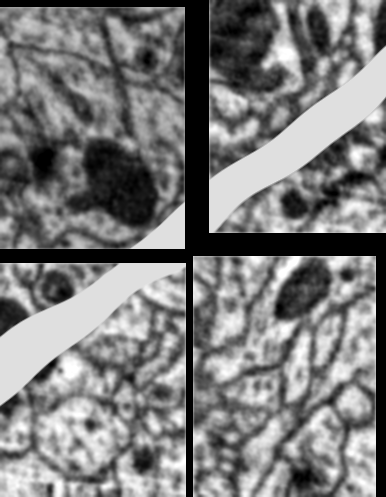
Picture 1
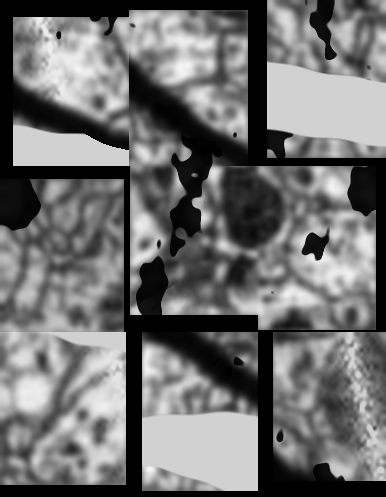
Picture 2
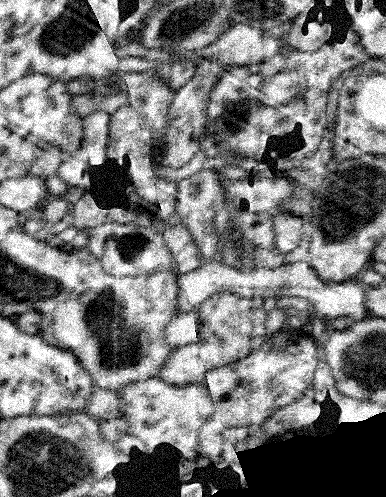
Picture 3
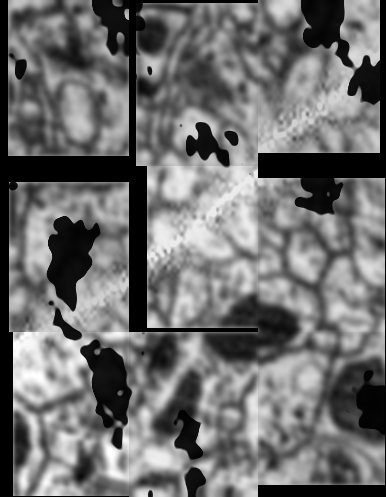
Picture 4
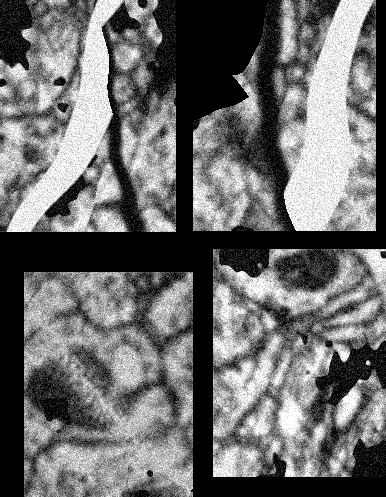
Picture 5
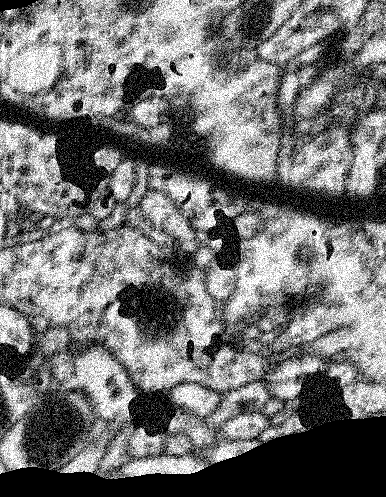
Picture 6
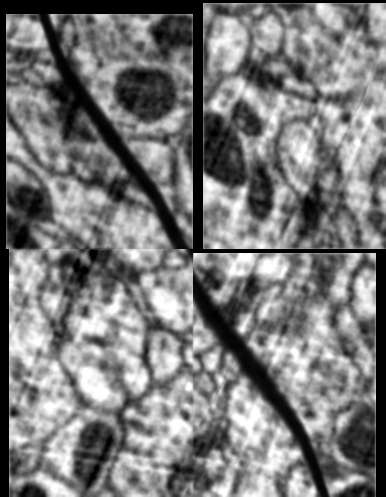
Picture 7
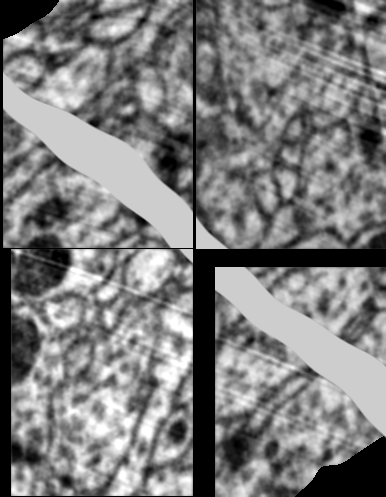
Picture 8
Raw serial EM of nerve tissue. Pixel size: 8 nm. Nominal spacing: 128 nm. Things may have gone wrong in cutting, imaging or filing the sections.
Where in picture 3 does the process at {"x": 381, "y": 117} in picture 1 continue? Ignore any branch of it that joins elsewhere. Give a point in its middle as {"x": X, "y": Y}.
{"x": 384, "y": 302}

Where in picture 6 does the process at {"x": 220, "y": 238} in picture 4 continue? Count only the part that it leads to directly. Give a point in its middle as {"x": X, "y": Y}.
{"x": 221, "y": 278}

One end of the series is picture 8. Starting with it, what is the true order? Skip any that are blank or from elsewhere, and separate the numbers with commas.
8, 7, 6, 5, 4, 3, 2, 1

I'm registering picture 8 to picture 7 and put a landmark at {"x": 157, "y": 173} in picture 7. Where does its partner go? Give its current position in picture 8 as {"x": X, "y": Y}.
{"x": 77, "y": 308}

